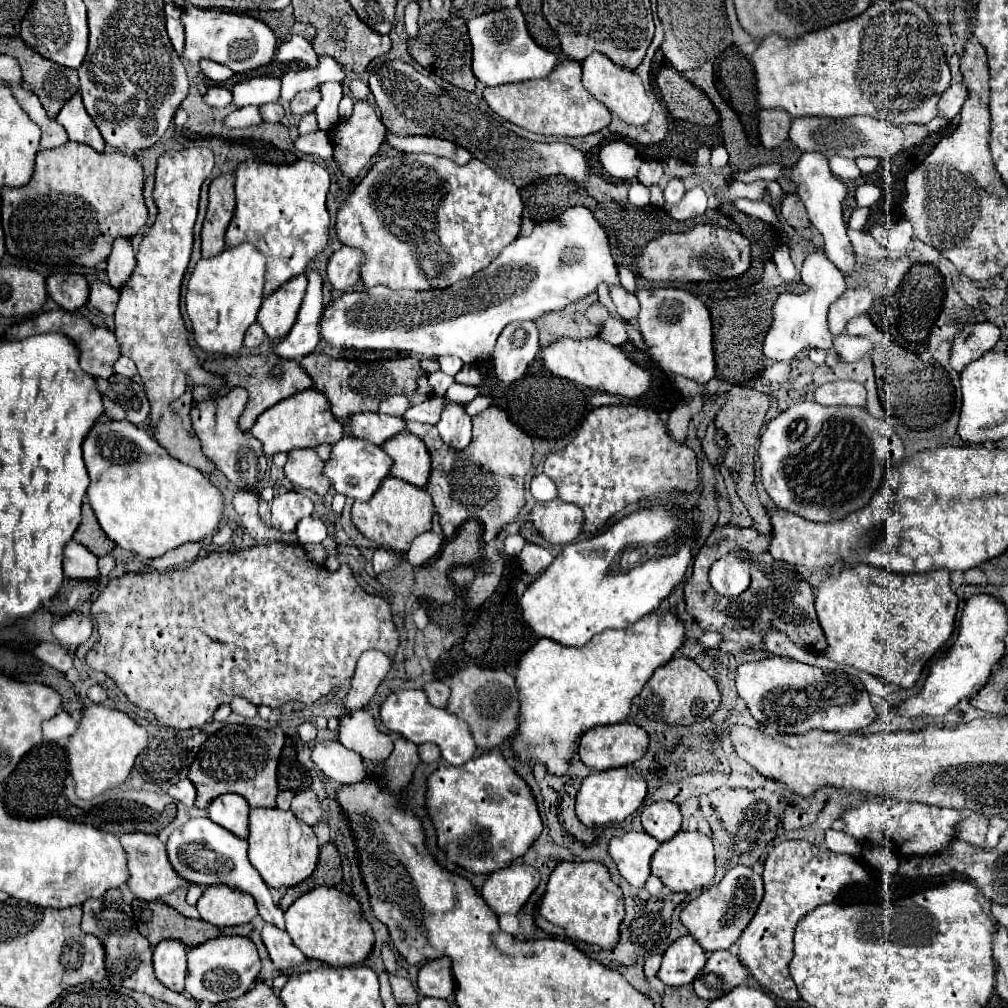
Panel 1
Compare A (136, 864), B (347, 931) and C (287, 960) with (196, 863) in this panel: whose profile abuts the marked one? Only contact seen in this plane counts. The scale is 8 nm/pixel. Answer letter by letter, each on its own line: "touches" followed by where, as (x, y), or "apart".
A: touches (173, 867)
B: touches (284, 919)
C: touches (275, 925)

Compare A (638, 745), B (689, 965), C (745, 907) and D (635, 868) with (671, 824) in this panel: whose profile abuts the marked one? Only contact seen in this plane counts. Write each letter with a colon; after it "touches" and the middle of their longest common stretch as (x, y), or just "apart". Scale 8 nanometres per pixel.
A: apart
B: apart
C: apart
D: touches (652, 836)

